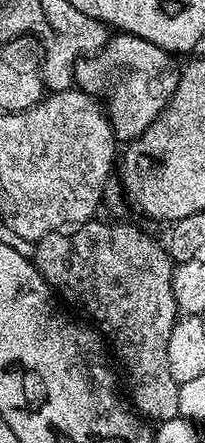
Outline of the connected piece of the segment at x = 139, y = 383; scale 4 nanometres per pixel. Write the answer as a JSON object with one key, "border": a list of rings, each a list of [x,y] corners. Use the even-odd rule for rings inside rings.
{"border":[[[98,221],[81,223],[69,232],[44,235],[36,243],[32,261],[50,285],[51,291],[63,303],[71,302],[84,313],[91,314],[95,323],[102,322],[101,333],[110,337],[114,354],[126,373],[126,382],[130,385],[129,401],[133,409],[143,419],[161,424],[178,417],[180,408],[180,383],[172,380],[172,372],[168,369],[168,336],[172,336],[174,323],[180,317],[174,295],[175,263],[168,257],[165,245],[159,239],[157,242],[149,238],[140,227],[129,226],[126,222]]]}

